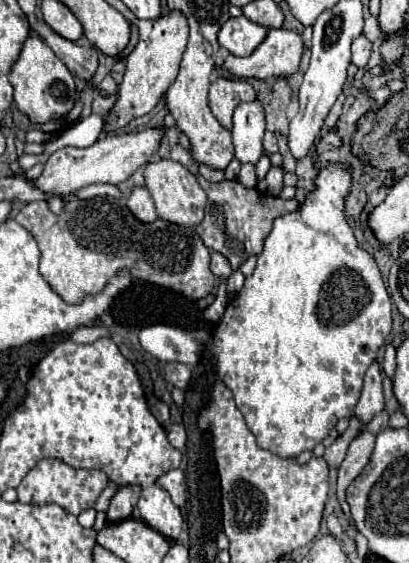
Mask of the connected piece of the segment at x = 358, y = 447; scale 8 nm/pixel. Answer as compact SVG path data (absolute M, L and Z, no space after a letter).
M364 429L358 437L352 439L352 443L348 445L344 461L338 467L338 501L340 501L342 511L344 511L346 517L348 517L348 505L344 501L344 491L366 467L370 455L372 455L372 449L374 449L374 439L376 437L370 431Z

